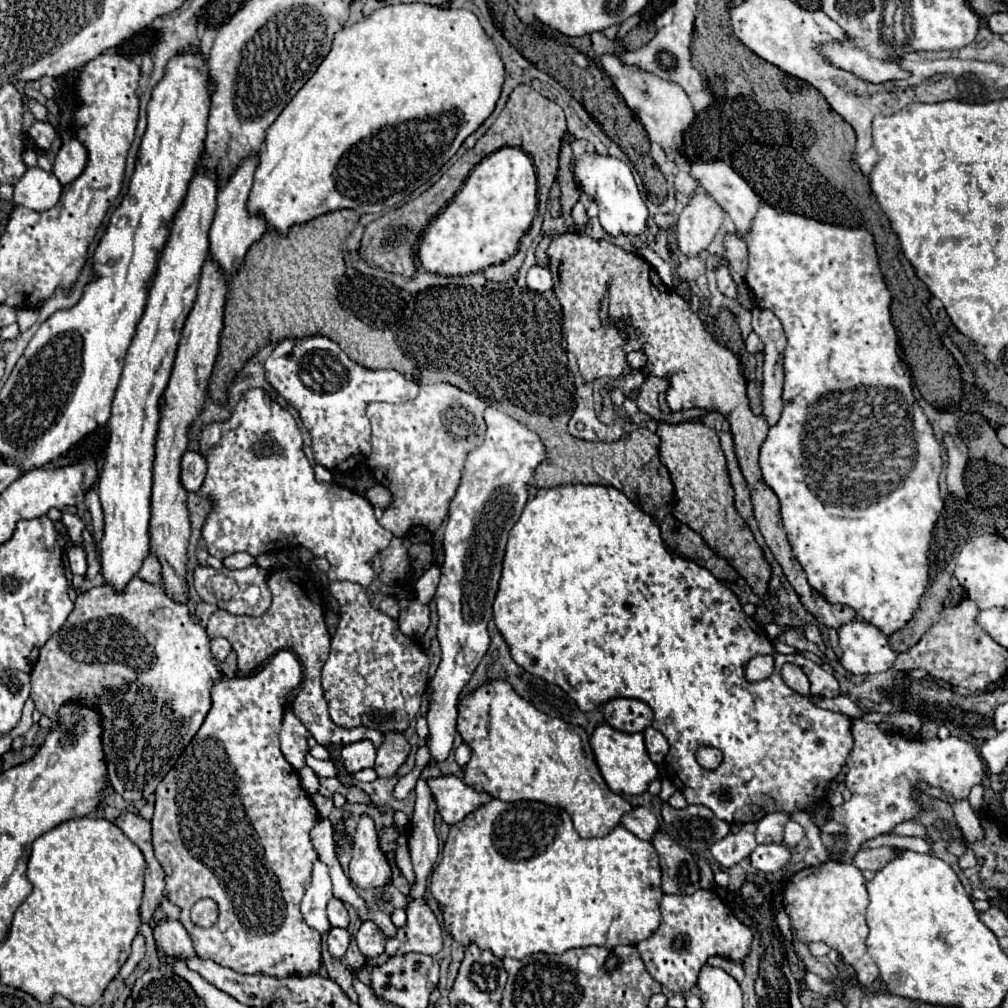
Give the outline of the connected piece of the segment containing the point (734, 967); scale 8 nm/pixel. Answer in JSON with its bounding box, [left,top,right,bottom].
[709,956,745,984]

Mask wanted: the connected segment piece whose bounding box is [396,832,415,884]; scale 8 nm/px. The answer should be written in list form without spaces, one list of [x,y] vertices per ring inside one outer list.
[[[402,832],[397,841],[397,852],[396,852],[396,863],[403,876],[409,880],[409,884],[415,882],[415,874],[413,874],[413,866],[411,864],[408,843],[407,843],[407,834]]]

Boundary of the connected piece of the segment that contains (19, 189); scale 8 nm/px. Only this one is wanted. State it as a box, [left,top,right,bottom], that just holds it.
[13,168,61,210]

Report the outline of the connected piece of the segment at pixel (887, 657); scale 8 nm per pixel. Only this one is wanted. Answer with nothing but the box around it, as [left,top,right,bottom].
[839,620,897,674]

